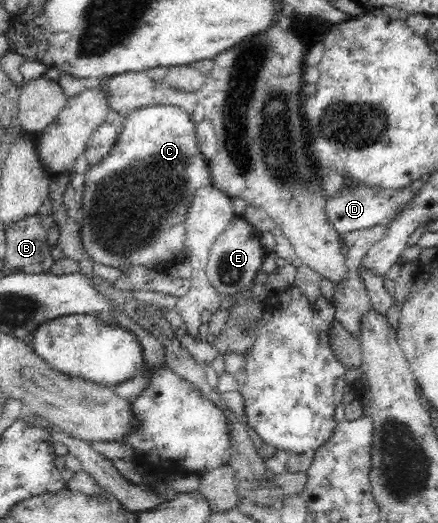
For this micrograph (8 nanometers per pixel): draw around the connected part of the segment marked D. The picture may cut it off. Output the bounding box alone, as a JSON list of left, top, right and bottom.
[325,182,414,234]

